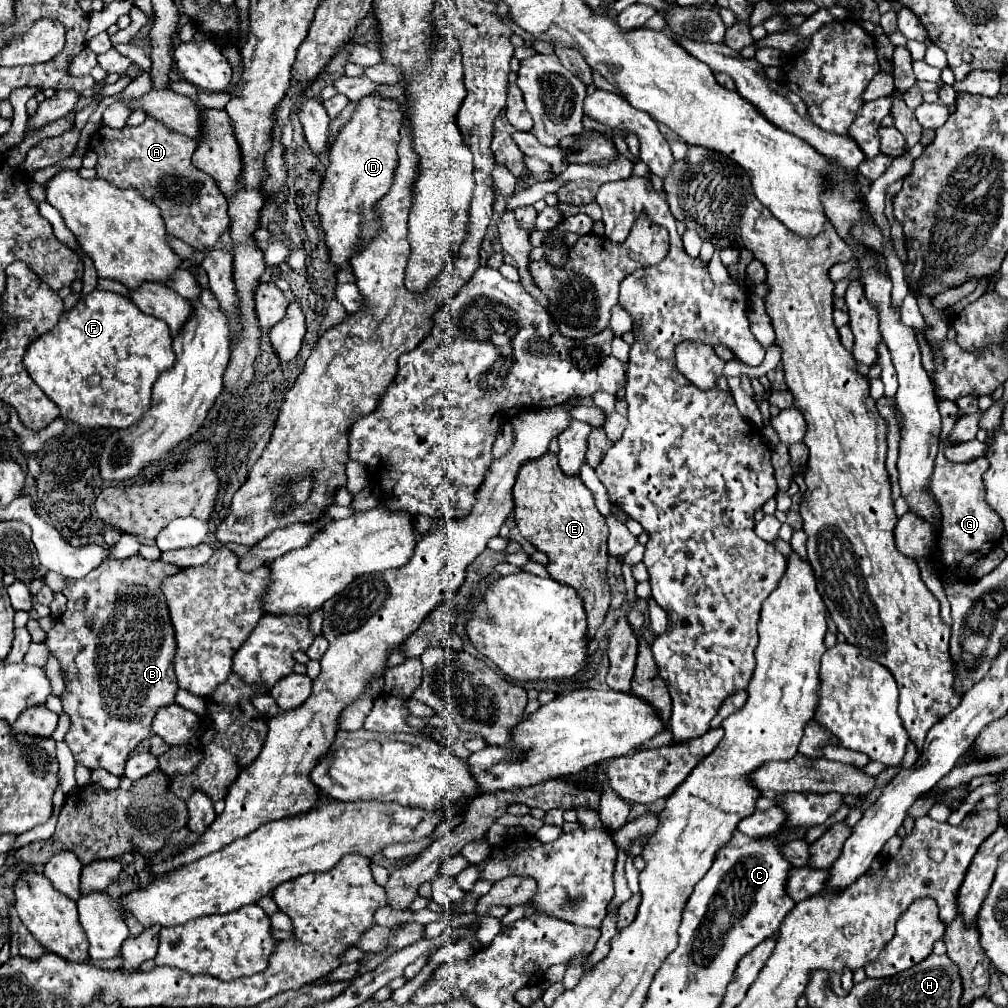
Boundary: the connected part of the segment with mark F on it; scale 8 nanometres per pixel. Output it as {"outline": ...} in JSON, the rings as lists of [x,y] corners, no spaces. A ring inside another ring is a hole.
{"outline":[[[93,290],[63,314],[51,332],[31,342],[23,364],[33,382],[59,406],[63,418],[87,428],[129,428],[149,410],[151,390],[159,374],[175,364],[175,354],[171,352],[169,326],[163,320],[143,314],[121,294]],[[91,376],[99,376],[99,384],[89,384]]]}

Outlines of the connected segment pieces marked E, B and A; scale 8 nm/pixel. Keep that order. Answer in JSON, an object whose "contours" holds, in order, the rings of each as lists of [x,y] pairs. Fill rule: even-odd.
{"contours":[[[[549,452],[521,466],[513,486],[513,514],[521,536],[549,556],[547,570],[551,578],[573,586],[583,598],[589,638],[593,638],[605,620],[611,600],[607,584],[607,524],[595,506],[593,492],[579,476],[565,476],[557,464],[557,454]]],[[[135,554],[125,560],[109,558],[85,578],[67,580],[67,588],[63,590],[67,596],[67,610],[55,620],[45,642],[65,672],[65,692],[61,694],[61,702],[63,710],[71,716],[71,728],[65,734],[65,742],[71,748],[75,762],[89,770],[103,768],[115,776],[123,774],[127,758],[135,752],[139,742],[151,736],[155,712],[175,702],[179,686],[173,674],[173,654],[177,644],[159,584],[177,570],[179,566],[165,564],[163,560],[145,560]]],[[[147,118],[141,126],[125,126],[121,130],[101,126],[91,138],[91,150],[99,156],[95,166],[97,178],[117,188],[139,190],[145,200],[161,208],[169,234],[203,252],[215,246],[219,236],[229,228],[229,216],[227,198],[217,182],[191,164],[195,148],[195,138],[177,134],[153,118]]]]}

